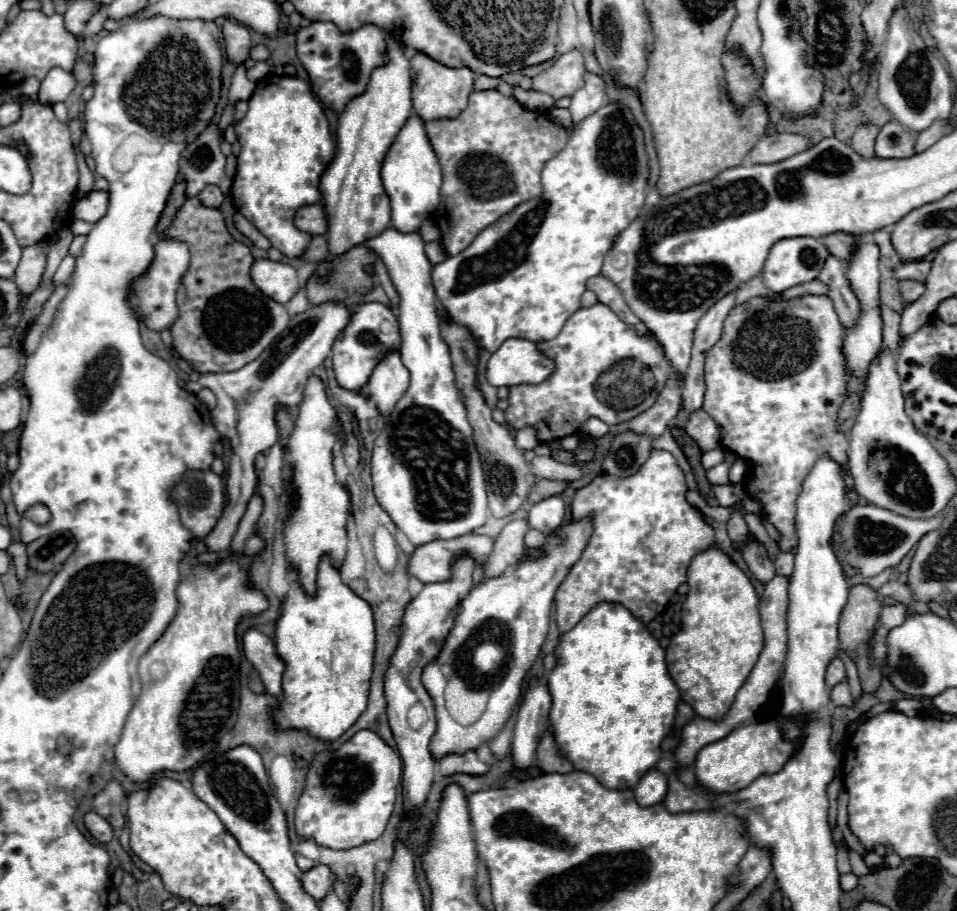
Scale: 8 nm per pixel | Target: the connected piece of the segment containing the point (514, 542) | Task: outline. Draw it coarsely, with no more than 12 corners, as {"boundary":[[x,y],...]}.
{"boundary":[[515,518],[497,536],[485,564],[495,578],[519,564],[525,552],[527,518]]}

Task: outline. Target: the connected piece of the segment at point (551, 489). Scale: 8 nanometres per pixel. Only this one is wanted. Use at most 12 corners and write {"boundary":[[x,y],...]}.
{"boundary":[[537,480],[527,502],[537,504],[549,496],[557,496],[567,482]]}

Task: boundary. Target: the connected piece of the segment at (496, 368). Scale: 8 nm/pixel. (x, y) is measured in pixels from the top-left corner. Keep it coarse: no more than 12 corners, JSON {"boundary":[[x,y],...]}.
{"boundary":[[509,338],[487,362],[491,386],[539,384],[553,362]]}

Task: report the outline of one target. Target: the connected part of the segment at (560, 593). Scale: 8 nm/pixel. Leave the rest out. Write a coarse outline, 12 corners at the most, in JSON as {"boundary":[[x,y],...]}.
{"boundary":[[653,450],[577,490],[591,516],[555,594],[561,632],[599,602],[643,624],[715,546],[683,472]]}

